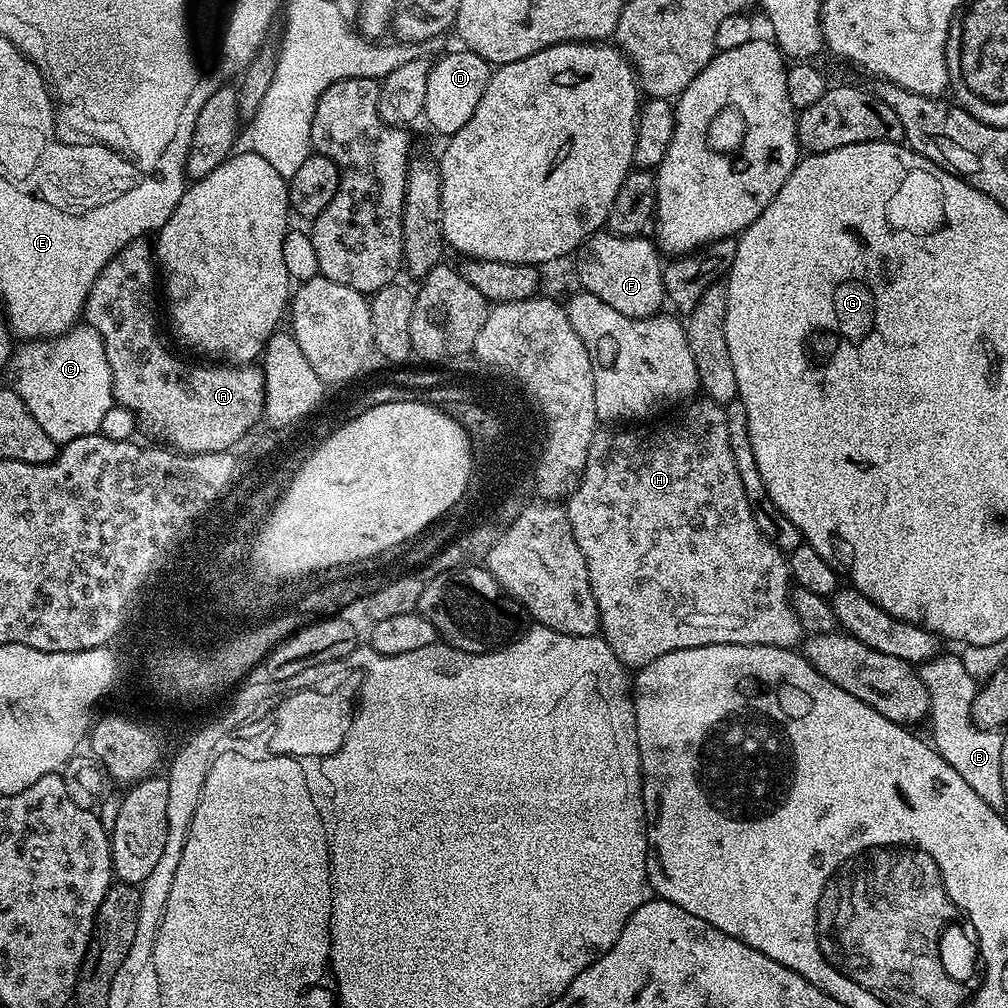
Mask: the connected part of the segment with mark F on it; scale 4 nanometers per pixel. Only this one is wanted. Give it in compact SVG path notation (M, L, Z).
M601 230L580 245L574 259L581 289L618 310L618 314L641 320L657 315L663 309L660 307L665 307L662 256L647 235L617 236L614 232Z

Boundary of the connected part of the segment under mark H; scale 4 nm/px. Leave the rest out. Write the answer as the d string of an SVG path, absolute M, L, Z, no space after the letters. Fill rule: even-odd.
M707 398L699 399L700 400L693 399L691 402L685 403L683 407L679 409L681 412L673 418L672 424L666 425L665 428L644 428L648 426L601 427L592 435L590 450L586 454L584 468L581 470L578 479L575 481L574 487L571 489L571 492L573 491L572 497L569 498L568 504L566 503L568 521L572 527L574 542L578 542L578 550L582 550L582 558L586 558L586 566L588 567L588 573L590 574L590 586L594 590L594 596L598 602L600 632L606 643L612 647L612 653L620 659L620 663L632 670L645 668L650 662L654 662L654 658L662 658L662 654L670 654L674 650L697 648L698 646L710 646L711 644L765 644L766 646L774 646L775 648L795 649L797 645L801 643L802 637L805 635L804 627L800 624L798 614L792 608L792 592L790 589L793 587L794 581L788 570L788 557L785 553L781 552L779 548L775 548L775 546L772 545L772 541L764 537L762 530L758 530L758 522L754 522L754 514L750 510L748 495L742 486L742 478L738 478L738 466L734 466L734 454L730 450L730 434L726 434L726 414L724 413L724 408L717 404L715 400Z

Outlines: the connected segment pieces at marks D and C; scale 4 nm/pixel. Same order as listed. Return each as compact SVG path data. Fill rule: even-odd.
M467 50L448 52L440 61L433 63L426 79L426 98L423 119L428 119L428 124L436 132L441 132L444 138L453 136L470 117L474 110L478 110L478 102L482 102L482 94L486 94L486 86L492 77L493 69L487 60L478 54Z
M77 326L55 338L24 342L10 361L11 387L22 398L28 413L50 434L57 446L74 438L100 432L102 418L114 406L112 371L102 338L87 326Z

